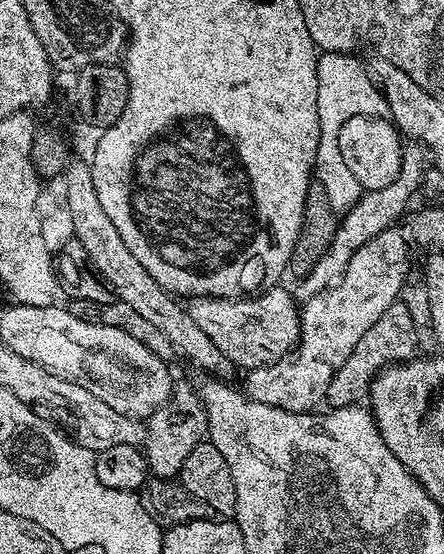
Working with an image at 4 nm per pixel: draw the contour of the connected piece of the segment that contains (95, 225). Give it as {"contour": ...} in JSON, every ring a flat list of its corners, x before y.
{"contour":[[72,160,65,170,65,176,69,183,69,211,73,214,74,240,91,260,92,269,110,283,118,300,129,303,129,307,133,307,137,315,149,319,149,323,153,323,157,331,163,332,170,339,171,346,180,354,184,353,199,371,220,379,231,378,237,367,215,346,213,339,209,339,209,335,205,335,205,331,201,331,201,327,193,323,190,312,184,306,182,309,179,306,182,304,172,294,166,293,155,282,153,275,149,275,149,271,145,271,145,267,137,263,133,251,125,247,117,227,113,227,113,219,105,215,105,207,101,207,101,199,97,199,90,164,86,160]]}

